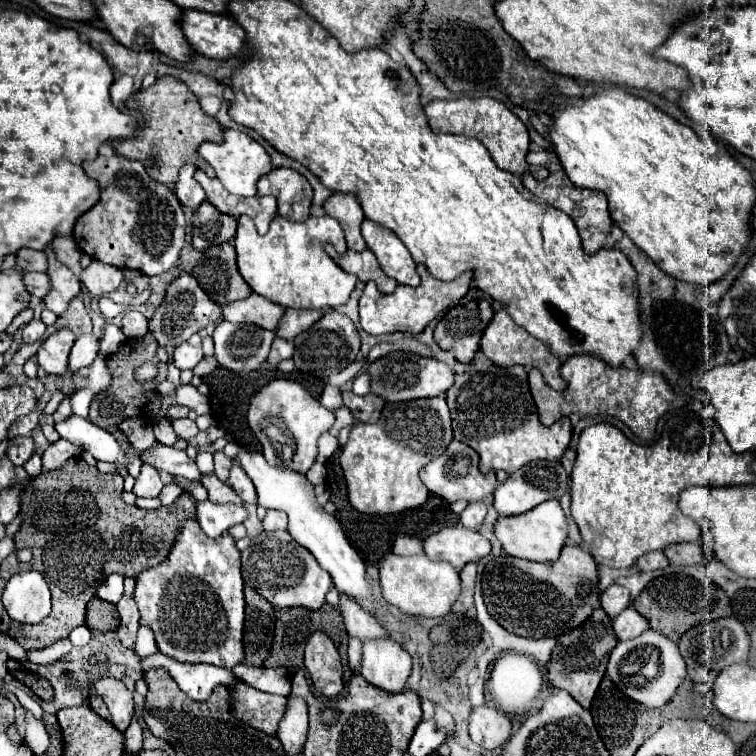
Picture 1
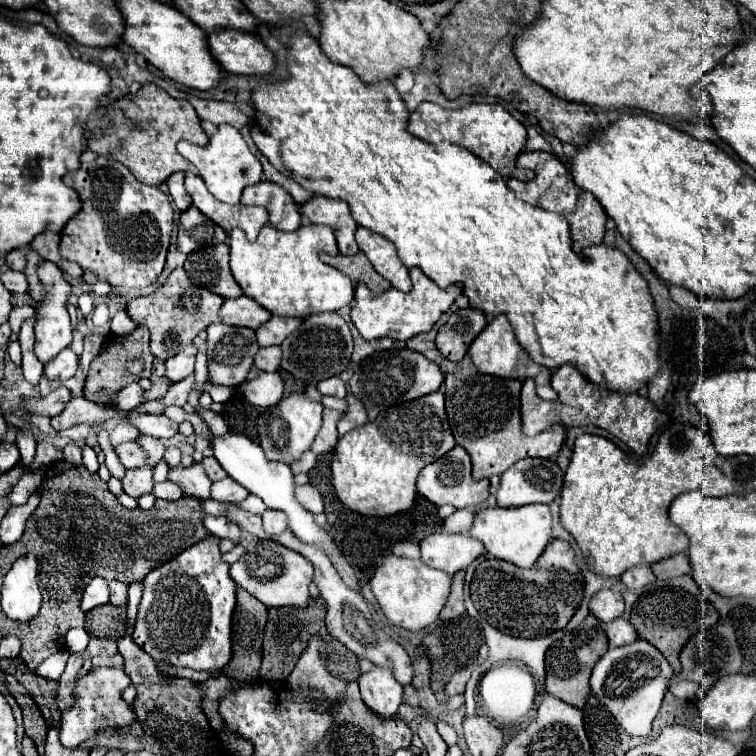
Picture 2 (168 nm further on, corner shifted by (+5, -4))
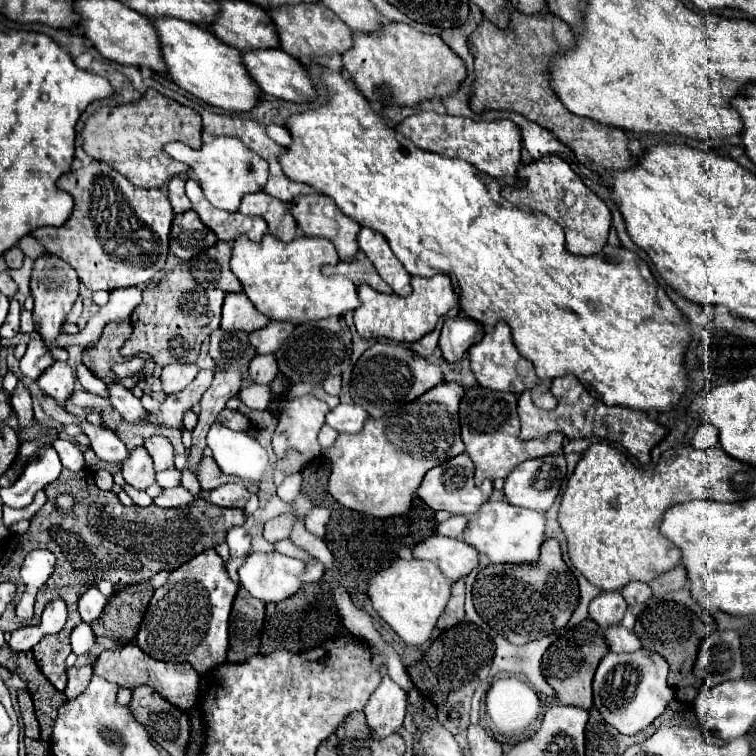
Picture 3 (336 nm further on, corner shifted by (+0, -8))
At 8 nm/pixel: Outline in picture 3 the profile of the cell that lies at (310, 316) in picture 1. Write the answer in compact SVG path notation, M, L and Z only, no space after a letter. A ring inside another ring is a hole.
M270 320L264 328L250 332L248 340L258 354L270 354L270 352L276 352L276 348L280 348L280 344L292 334L292 330L294 330L294 324L290 322Z

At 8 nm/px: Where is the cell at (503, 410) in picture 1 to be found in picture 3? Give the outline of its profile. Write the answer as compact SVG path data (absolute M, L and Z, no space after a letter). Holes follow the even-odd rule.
M472 386L466 390L460 402L460 424L462 424L462 440L466 444L466 454L472 458L476 468L476 484L480 486L482 480L490 478L506 478L520 462L528 458L540 458L548 454L558 454L562 450L562 432L552 432L544 438L536 440L520 440L518 430L518 414L516 414L518 398L510 392L496 392L486 390L482 386Z

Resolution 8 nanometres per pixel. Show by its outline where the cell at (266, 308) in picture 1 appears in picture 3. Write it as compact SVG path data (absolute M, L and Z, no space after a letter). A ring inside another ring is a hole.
M244 292L226 294L224 308L222 308L222 330L252 332L252 330L264 328L266 324L268 324L268 318L254 308L254 304L248 300Z

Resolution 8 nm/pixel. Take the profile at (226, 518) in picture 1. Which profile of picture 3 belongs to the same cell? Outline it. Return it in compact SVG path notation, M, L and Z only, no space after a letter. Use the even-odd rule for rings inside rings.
M242 526L230 528L228 536L226 536L226 544L230 548L230 558L246 556L250 552L250 534Z

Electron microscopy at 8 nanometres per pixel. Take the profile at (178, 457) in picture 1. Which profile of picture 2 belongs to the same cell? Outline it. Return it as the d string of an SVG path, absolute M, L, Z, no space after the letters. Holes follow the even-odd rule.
M123 442L115 448L121 464L125 468L141 468L141 466L149 466L149 458L145 454L145 450L135 444L135 442Z

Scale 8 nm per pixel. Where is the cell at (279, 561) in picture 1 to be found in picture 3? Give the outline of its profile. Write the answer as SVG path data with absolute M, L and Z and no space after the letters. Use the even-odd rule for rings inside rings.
M252 552L252 554L248 554L246 562L240 566L238 574L240 574L240 584L254 598L268 604L268 602L286 600L292 594L296 594L298 588L302 586L302 580L298 578L302 574L302 570L304 570L304 562L298 558L290 558L280 552Z

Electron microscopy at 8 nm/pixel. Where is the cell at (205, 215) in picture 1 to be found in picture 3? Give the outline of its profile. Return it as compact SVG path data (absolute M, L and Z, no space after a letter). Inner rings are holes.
M194 210L176 214L170 230L170 252L180 260L190 260L196 252L210 248L218 238L200 222Z

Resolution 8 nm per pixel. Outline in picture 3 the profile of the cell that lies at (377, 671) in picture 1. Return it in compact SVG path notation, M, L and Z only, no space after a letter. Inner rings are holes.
M384 676L364 708L366 722L372 732L376 732L380 738L394 734L402 726L402 720L406 716L406 704L406 692L390 676Z

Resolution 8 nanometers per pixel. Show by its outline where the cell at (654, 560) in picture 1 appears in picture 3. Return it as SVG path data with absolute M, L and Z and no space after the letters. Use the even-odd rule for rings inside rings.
M630 582L628 586L622 588L622 596L626 598L626 602L632 606L632 604L640 604L640 602L646 602L652 592L650 592L650 586L644 584L644 582Z

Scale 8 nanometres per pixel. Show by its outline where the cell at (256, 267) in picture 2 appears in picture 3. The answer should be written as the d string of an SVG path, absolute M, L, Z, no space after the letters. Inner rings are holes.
M264 234L262 242L256 244L248 240L248 236L240 236L232 246L232 258L230 258L230 270L240 280L244 294L250 298L250 302L256 306L258 312L268 316L270 320L286 320L292 324L302 324L310 320L320 320L328 316L342 316L348 310L354 310L360 306L360 298L356 294L356 286L344 278L344 276L324 276L320 268L324 264L336 264L338 254L336 248L324 240L324 238L306 238L298 236L292 242L280 242L272 234Z

